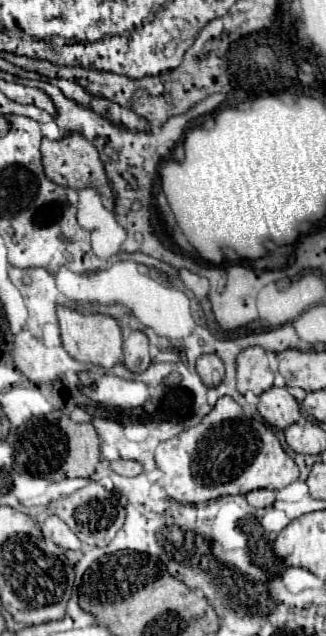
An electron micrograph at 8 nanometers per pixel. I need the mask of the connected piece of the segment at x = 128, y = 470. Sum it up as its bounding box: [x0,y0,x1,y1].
[110,460,142,476]

